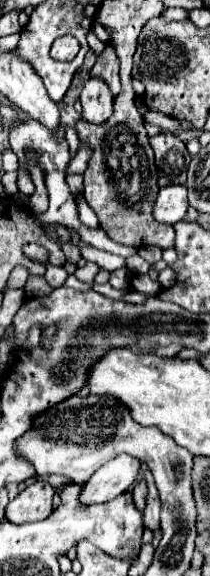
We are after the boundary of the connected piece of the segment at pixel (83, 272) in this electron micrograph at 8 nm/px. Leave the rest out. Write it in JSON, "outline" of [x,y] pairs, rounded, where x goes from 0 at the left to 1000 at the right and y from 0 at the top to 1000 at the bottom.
{"outline":[[[405,457],[395,464],[367,464],[357,477],[367,477],[376,488],[443,488],[443,481],[462,477],[462,470],[471,470],[471,464],[452,457]]]}

